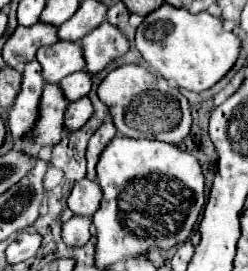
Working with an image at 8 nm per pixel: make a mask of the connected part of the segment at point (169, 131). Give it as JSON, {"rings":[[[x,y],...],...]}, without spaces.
{"rings":[[[122,64],[114,68],[100,84],[98,98],[108,106],[114,126],[120,136],[150,138],[168,144],[178,144],[190,134],[192,116],[190,104],[176,86],[168,80],[152,74],[142,64]]]}

